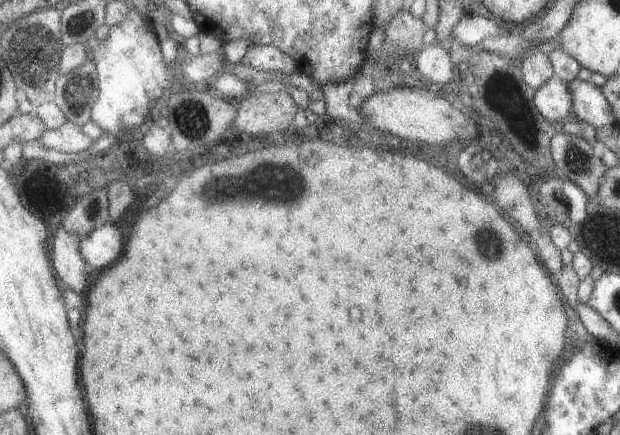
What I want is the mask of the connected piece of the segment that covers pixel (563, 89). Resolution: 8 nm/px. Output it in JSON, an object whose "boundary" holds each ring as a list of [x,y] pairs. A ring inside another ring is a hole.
{"boundary":[[[555,75],[534,90],[532,103],[545,120],[556,126],[558,120],[563,120],[571,112],[569,88],[564,80],[558,79]]]}

